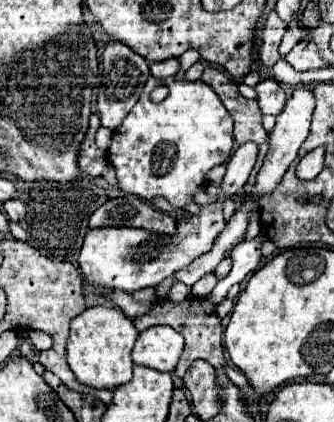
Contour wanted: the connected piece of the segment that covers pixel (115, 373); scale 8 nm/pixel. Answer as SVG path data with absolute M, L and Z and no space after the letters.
M94 306L78 314L70 324L70 340L68 340L68 364L74 372L76 380L90 388L106 388L114 390L130 382L132 378L132 348L138 338L138 332L128 316L124 316L116 308Z

